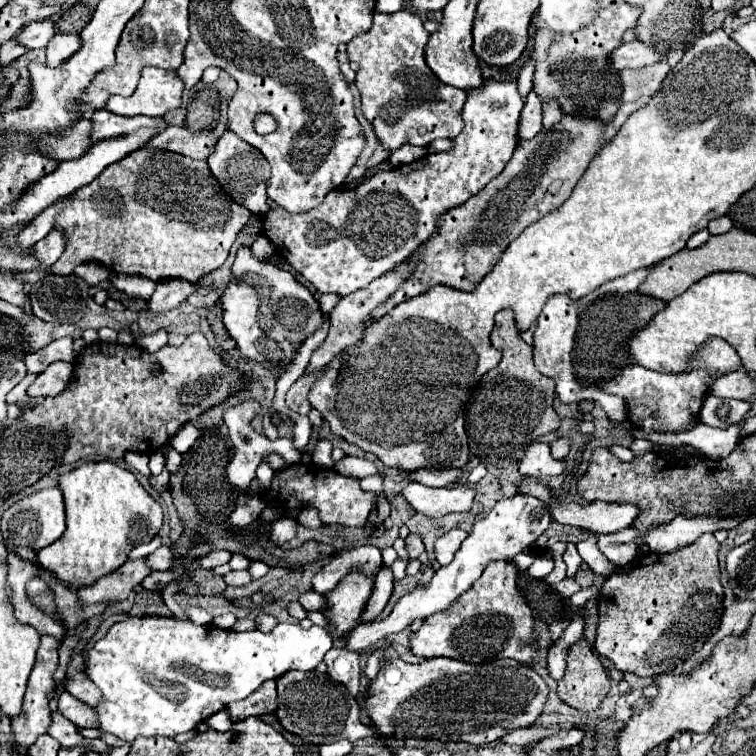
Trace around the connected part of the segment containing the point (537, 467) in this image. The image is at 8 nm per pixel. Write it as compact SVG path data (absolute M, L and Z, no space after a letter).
M534 442L530 445L530 449L526 449L524 457L518 461L518 469L520 469L520 475L544 479L544 477L556 477L564 473L566 461L554 459L548 443Z

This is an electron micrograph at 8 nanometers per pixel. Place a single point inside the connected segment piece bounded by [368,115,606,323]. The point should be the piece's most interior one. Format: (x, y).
(469, 239)

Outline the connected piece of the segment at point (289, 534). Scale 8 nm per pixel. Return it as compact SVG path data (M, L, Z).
M282 517L282 519L274 521L272 533L270 533L272 543L282 545L282 543L290 541L294 535L296 535L296 521L294 521L294 519L290 519L290 517Z

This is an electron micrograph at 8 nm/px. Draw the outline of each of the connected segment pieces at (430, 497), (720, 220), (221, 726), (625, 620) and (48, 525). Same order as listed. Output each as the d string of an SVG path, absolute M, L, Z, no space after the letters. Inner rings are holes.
M410 483L402 491L402 497L426 517L444 517L446 513L454 511L468 511L476 493L466 485L434 489L420 483Z
M716 217L716 219L712 219L710 223L708 223L708 231L710 231L710 235L722 235L722 233L726 233L726 231L730 231L734 227L734 223L732 223L732 219L730 217Z
M222 709L222 711L214 713L212 717L208 717L206 723L208 723L212 729L216 729L216 731L228 731L228 729L232 727L232 721L230 721L226 709Z
M706 533L684 549L676 549L670 553L638 553L632 563L628 563L626 567L618 567L606 579L602 595L598 599L600 623L594 643L596 653L608 657L622 673L630 671L638 677L656 677L660 673L672 671L696 649L700 649L700 645L708 639L710 631L720 625L724 613L718 547L720 543L714 539L714 535Z
M58 487L52 489L42 489L30 497L20 499L18 503L14 503L12 507L8 507L2 515L2 537L6 547L16 553L18 557L26 559L26 561L34 561L38 551L48 547L50 543L54 543L56 539L62 537L64 529L66 529L66 521L64 521L64 497L62 491Z

